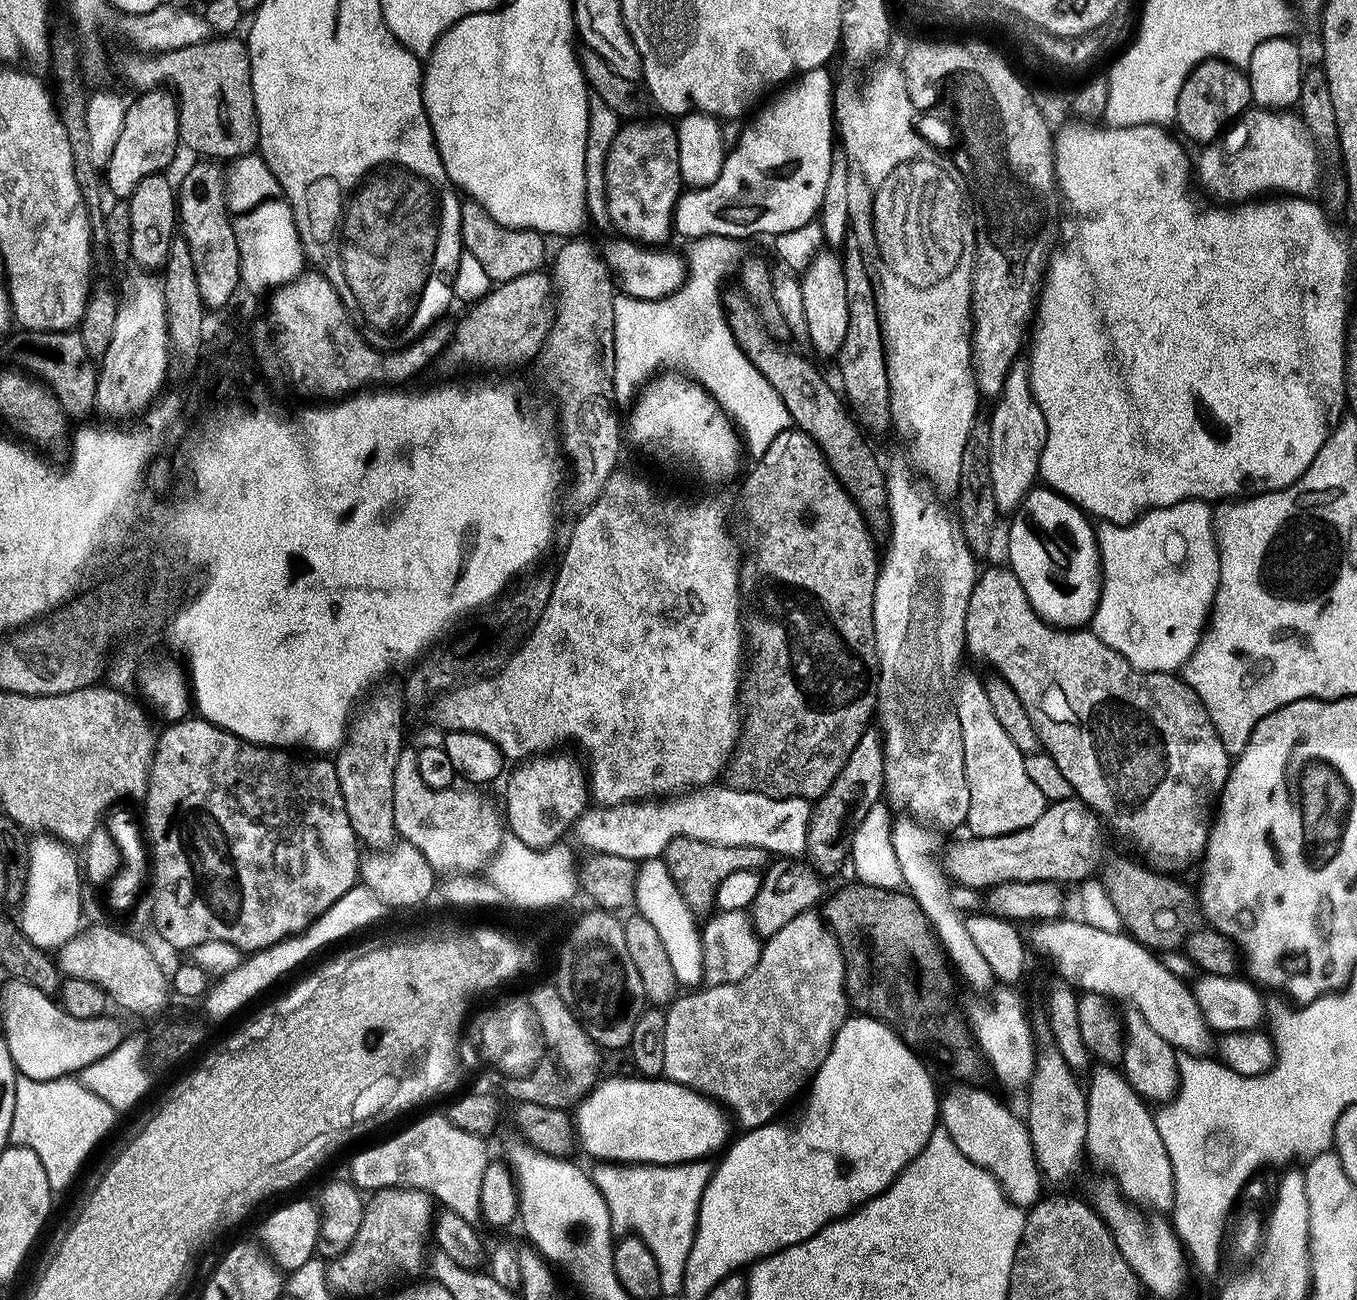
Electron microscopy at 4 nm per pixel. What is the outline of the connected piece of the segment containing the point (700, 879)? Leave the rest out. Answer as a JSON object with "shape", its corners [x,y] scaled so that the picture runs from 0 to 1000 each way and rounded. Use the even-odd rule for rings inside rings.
{"shape":[[[500,643],[497,645],[497,648],[494,648],[494,651],[491,651],[488,661],[503,689],[508,693],[514,694],[513,692],[516,692],[524,693],[529,681],[537,672],[541,672],[541,669],[560,671],[565,668],[567,656],[559,651],[535,651]]]}

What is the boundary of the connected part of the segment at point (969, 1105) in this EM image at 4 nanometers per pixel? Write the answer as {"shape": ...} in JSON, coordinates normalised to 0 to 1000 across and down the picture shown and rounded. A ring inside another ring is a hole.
{"shape":[[[704,834],[691,846],[691,862],[700,872],[703,882],[715,891],[721,898],[725,898],[737,910],[743,922],[752,928],[760,928],[767,922],[768,902],[763,896],[761,876],[758,865],[752,862],[736,846],[725,837],[716,837],[713,834]]]}

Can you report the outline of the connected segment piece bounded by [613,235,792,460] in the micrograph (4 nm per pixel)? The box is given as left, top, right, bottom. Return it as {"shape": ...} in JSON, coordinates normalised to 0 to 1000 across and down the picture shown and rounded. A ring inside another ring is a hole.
{"shape":[[[532,181],[511,182],[506,188],[506,192],[504,192],[505,215],[497,226],[482,231],[469,230],[462,226],[453,227],[452,310],[455,313],[460,313],[460,315],[464,315],[468,310],[470,301],[475,297],[476,292],[483,285],[491,284],[504,287],[524,302],[525,307],[546,334],[550,348],[552,346],[554,352],[558,354],[562,349],[564,349],[573,334],[583,328],[584,325],[573,302],[564,294],[564,291],[543,266],[532,236],[531,220],[535,206],[545,201],[547,189],[545,185]]]}

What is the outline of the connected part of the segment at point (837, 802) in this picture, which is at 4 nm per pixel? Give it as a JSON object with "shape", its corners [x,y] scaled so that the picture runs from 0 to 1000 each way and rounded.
{"shape":[[[641,558],[626,578],[623,588],[618,593],[618,598],[610,605],[609,612],[601,618],[598,631],[595,636],[595,658],[596,662],[605,673],[612,674],[624,662],[626,655],[626,637],[628,632],[637,628],[643,619],[648,618],[651,605],[651,567]]]}

